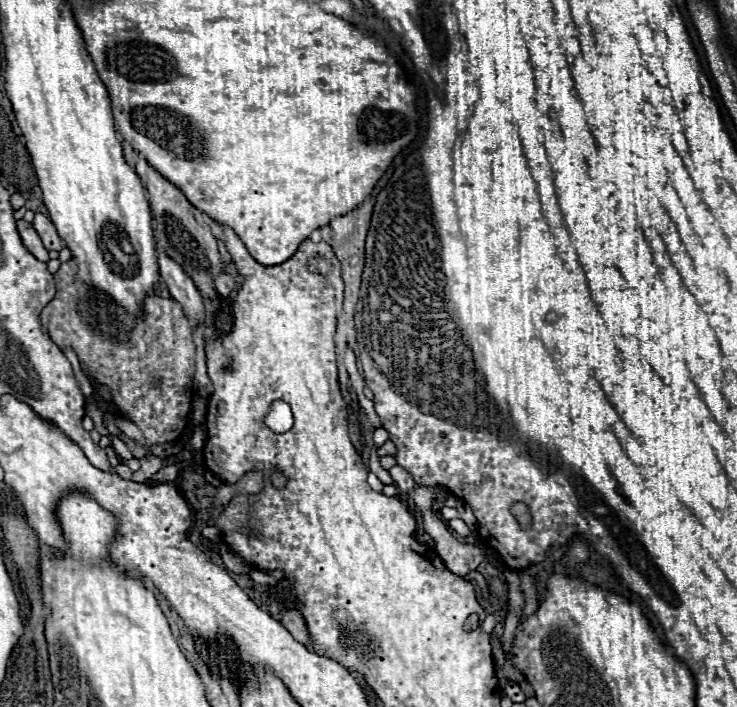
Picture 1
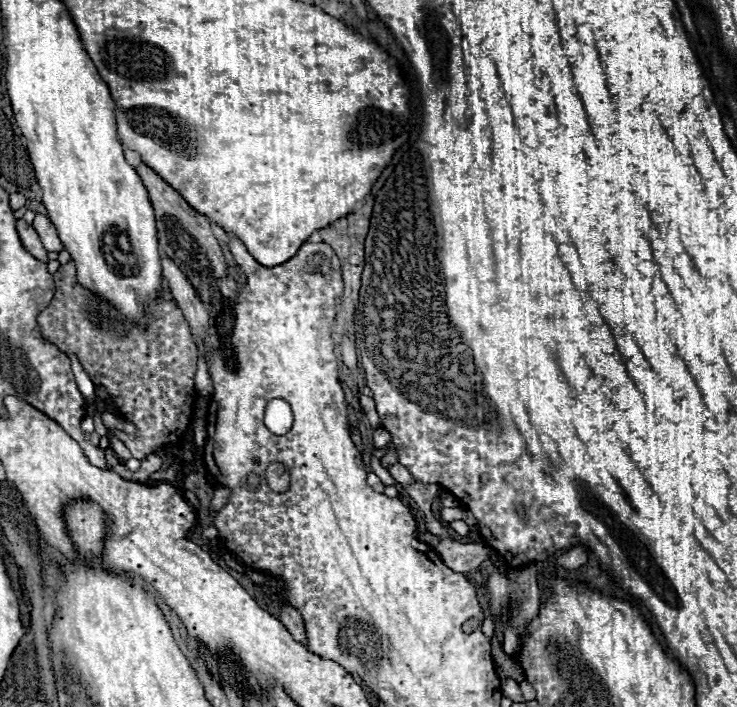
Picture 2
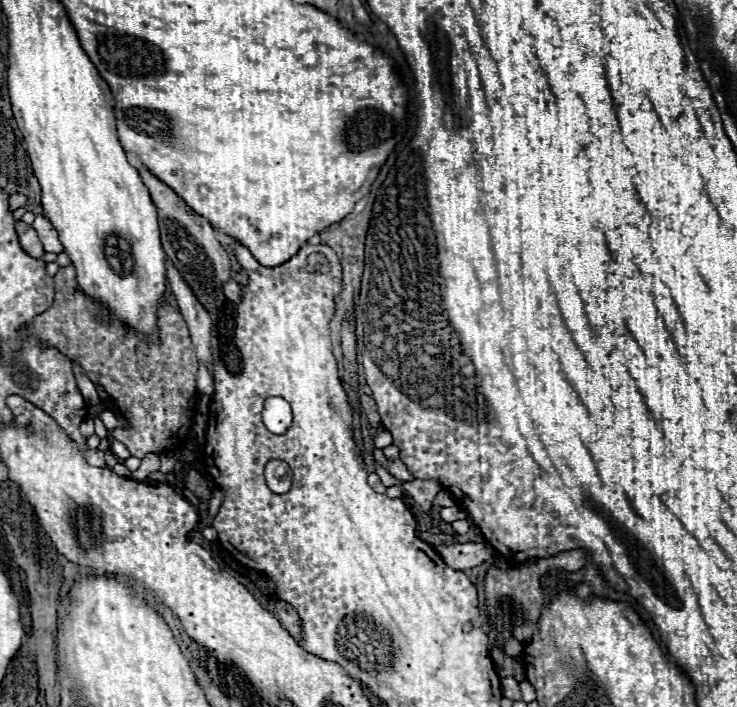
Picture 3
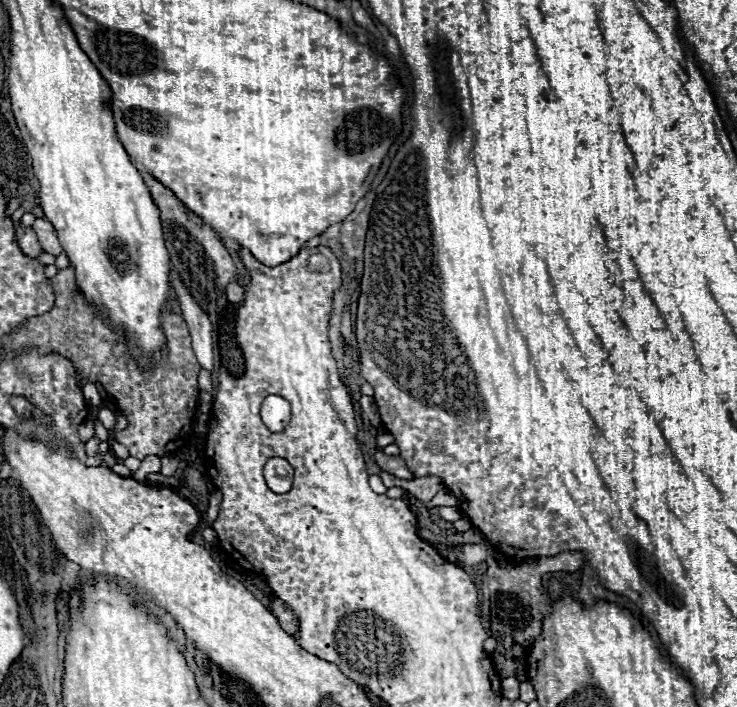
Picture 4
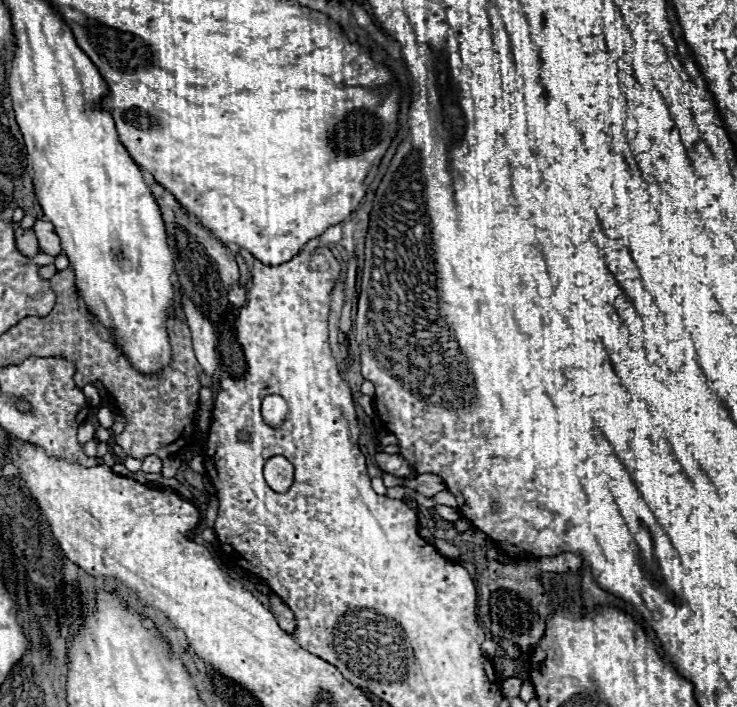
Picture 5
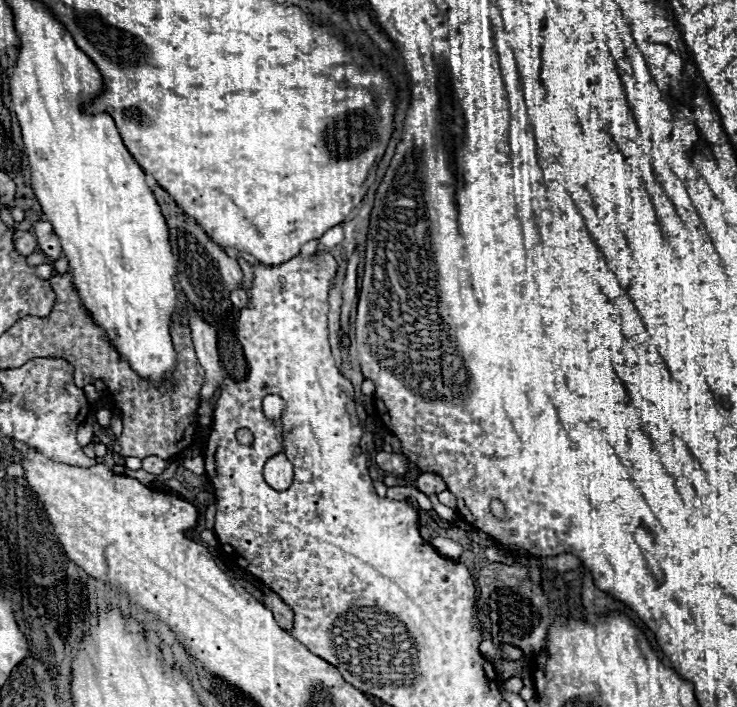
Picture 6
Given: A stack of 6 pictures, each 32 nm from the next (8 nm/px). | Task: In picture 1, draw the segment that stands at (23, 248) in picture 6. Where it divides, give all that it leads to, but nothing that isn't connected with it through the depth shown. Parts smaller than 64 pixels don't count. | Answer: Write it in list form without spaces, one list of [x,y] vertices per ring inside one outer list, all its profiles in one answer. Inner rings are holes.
[[[18,220],[16,224],[18,224],[18,234],[20,234],[24,246],[26,246],[40,262],[48,262],[48,260],[50,260],[50,258],[48,258],[48,250],[44,250],[44,246],[42,246],[42,242],[40,242],[40,236],[38,236],[36,230],[32,228],[32,224],[28,224],[28,222],[24,222],[24,220]]]

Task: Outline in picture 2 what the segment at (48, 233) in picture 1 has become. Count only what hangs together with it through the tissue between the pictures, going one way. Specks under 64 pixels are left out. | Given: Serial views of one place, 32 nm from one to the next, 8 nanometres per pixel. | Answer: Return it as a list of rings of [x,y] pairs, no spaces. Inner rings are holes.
[[[36,214],[36,220],[34,220],[32,226],[36,228],[36,232],[38,232],[38,236],[40,236],[40,240],[42,240],[44,248],[46,248],[48,252],[60,252],[60,250],[64,250],[60,238],[58,238],[58,234],[56,234],[56,228],[52,226],[52,222],[50,222],[46,216]]]

